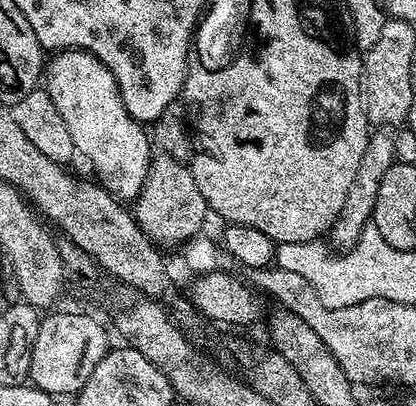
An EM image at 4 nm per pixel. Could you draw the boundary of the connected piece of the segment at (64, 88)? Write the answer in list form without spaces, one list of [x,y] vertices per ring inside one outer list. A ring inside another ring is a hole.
[[[77,48],[58,51],[50,55],[47,67],[43,72],[43,88],[48,92],[51,102],[55,102],[55,110],[59,110],[63,122],[67,122],[67,130],[71,133],[71,142],[78,157],[82,156],[97,171],[96,179],[104,185],[111,195],[122,202],[136,201],[145,185],[147,170],[151,163],[151,136],[145,132],[142,123],[133,120],[123,106],[123,98],[119,94],[116,78],[89,52],[80,52]]]

